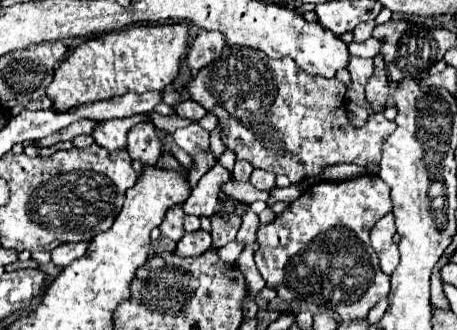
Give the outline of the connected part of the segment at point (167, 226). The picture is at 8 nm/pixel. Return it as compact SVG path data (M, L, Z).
M177 204L175 208L169 208L159 230L163 236L171 238L173 242L179 242L179 238L183 238L185 228L183 228L183 220L185 220L185 212L183 212L183 204Z

